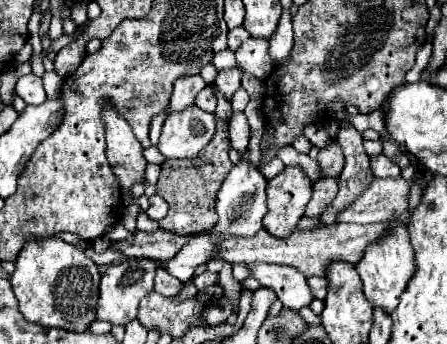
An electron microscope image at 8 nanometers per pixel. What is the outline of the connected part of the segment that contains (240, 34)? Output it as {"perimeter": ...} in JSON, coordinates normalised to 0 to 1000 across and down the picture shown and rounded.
{"perimeter":[[[523,81],[523,87],[515,87],[515,99],[510,99],[510,140],[515,145],[528,145],[546,116],[555,116],[559,110],[559,99],[550,93],[550,81]]]}

